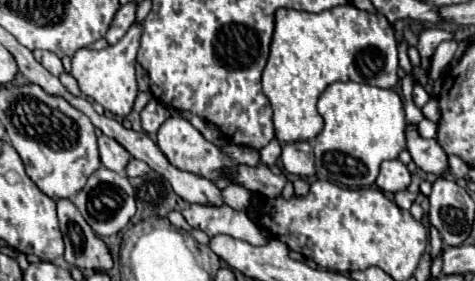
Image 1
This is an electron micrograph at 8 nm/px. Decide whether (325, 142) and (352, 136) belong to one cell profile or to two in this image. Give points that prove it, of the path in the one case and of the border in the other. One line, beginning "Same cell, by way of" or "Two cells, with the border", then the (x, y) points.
Same cell, by way of (339, 143)

